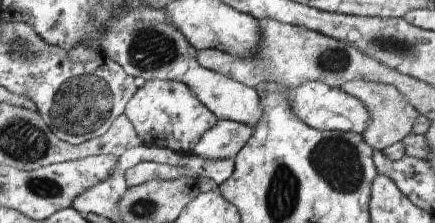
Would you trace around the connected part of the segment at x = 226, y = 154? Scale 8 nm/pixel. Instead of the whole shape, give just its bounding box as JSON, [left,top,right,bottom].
[192,120,253,160]

